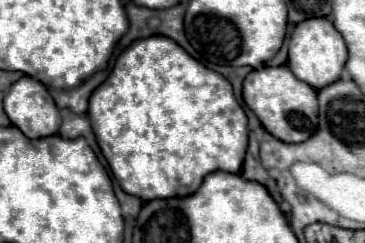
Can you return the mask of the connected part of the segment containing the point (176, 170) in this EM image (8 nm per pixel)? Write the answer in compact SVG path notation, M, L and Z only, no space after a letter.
M149 36L143 40L135 40L117 60L115 66L111 70L111 74L107 76L107 80L91 94L89 98L89 112L87 112L89 120L91 120L91 128L95 134L95 140L115 176L115 180L119 182L119 186L123 188L123 192L137 196L141 200L155 200L155 198L175 198L175 196L191 196L203 182L203 178L211 172L223 170L223 172L239 172L241 164L243 164L243 156L247 150L247 116L243 112L243 108L239 106L239 102L233 96L233 88L231 84L215 70L209 70L207 66L203 66L201 62L193 60L175 40L167 38L167 36Z

